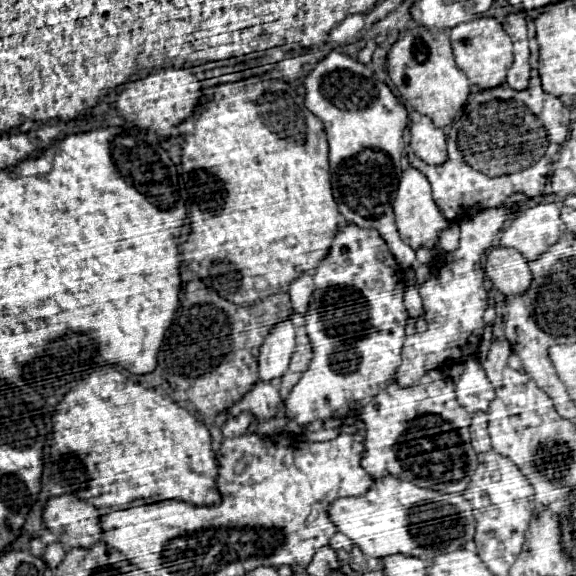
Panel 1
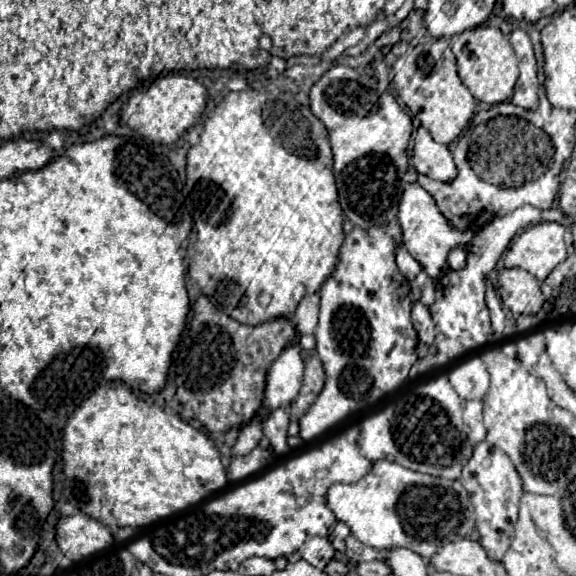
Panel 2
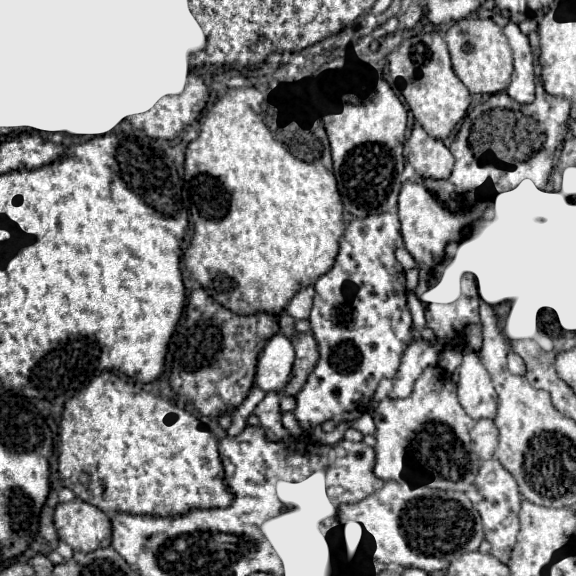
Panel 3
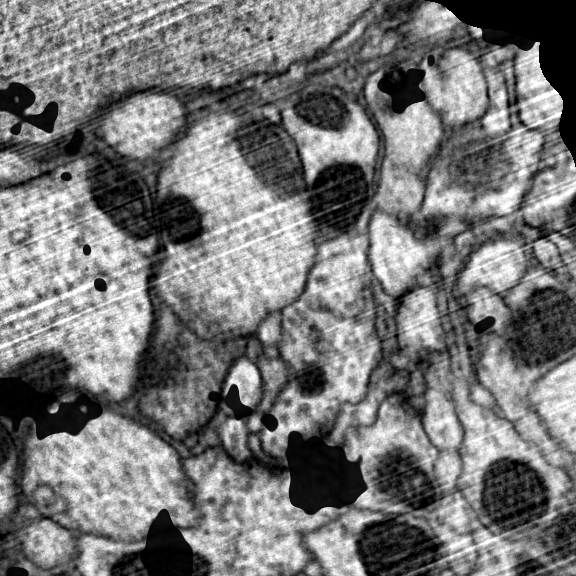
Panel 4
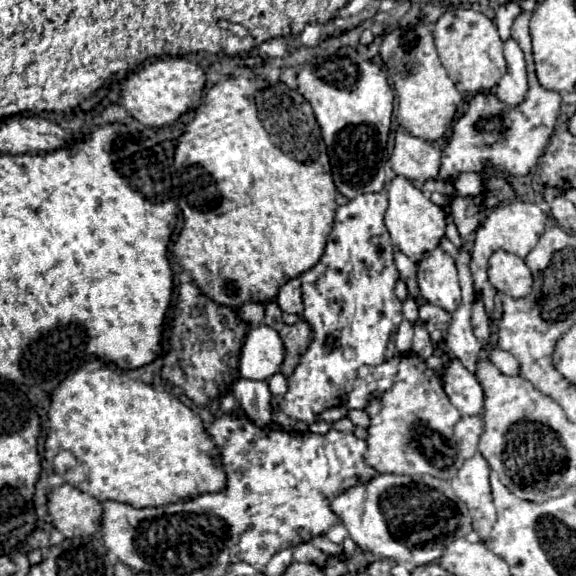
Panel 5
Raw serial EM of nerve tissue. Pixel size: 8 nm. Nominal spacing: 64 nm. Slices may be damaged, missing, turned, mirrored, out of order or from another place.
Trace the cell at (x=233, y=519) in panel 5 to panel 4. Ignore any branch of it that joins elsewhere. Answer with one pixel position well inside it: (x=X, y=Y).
(x=254, y=519)

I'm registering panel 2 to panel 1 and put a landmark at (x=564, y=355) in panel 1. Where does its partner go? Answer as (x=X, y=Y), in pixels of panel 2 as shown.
(x=557, y=340)

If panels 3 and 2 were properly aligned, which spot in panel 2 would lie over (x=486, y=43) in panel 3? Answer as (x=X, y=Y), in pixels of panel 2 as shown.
(x=491, y=53)

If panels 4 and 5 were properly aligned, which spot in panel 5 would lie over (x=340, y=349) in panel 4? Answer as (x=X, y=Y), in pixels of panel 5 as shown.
(x=359, y=311)

